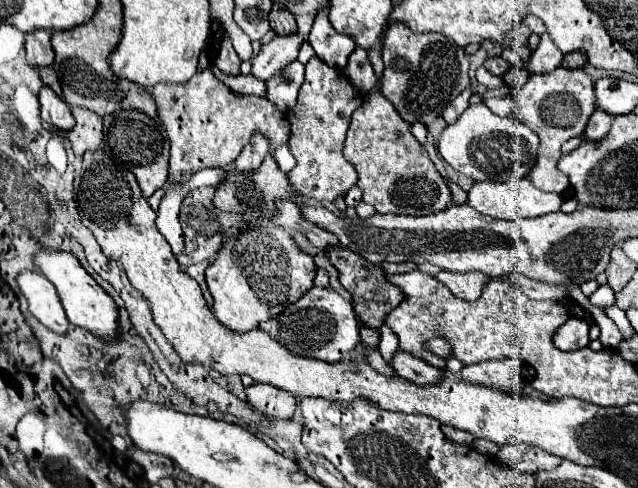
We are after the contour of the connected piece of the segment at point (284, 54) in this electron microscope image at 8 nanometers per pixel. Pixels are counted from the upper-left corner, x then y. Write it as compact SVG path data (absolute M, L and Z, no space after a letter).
M291 33L289 37L283 37L283 35L273 37L267 45L261 47L259 55L251 59L253 75L263 81L273 77L273 73L281 71L285 65L289 65L289 61L297 59L297 53L303 41L305 39L299 33Z

